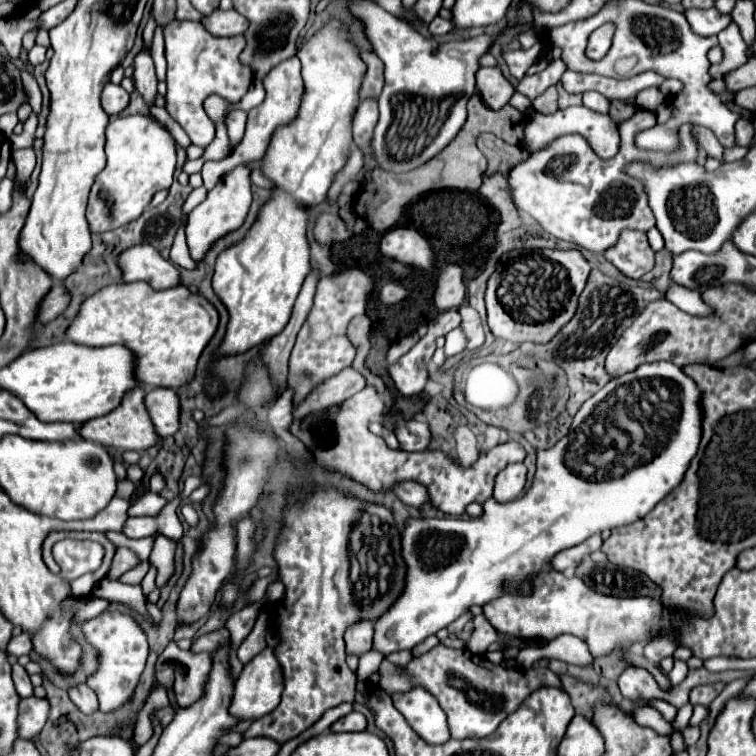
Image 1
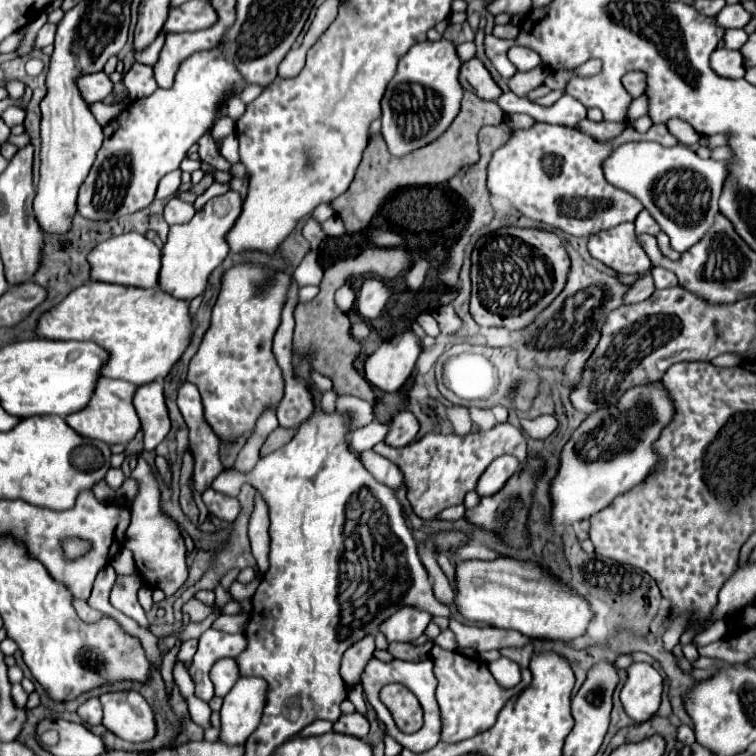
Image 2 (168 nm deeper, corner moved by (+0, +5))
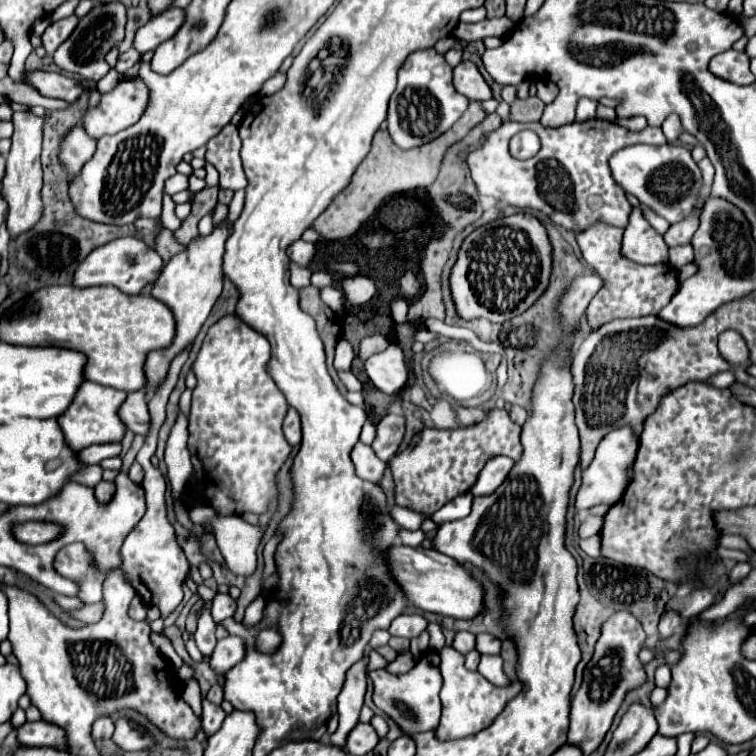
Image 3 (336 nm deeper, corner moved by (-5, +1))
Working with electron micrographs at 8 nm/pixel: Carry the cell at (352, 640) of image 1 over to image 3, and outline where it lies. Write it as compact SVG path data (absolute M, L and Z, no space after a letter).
M368 656L358 660L348 672L346 672L346 682L344 688L338 696L338 716L340 716L340 726L338 730L330 736L330 744L344 748L344 740L358 724L360 708L364 706L364 694L366 694L366 684L368 684Z

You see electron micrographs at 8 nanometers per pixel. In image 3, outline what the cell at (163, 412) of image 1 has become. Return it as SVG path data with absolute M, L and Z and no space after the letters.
M144 390L130 392L126 402L120 408L120 418L130 426L132 432L146 436L150 432L150 412L148 412L148 394Z

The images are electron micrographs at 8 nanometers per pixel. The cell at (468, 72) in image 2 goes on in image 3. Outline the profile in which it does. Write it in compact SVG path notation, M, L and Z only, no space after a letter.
M464 60L454 68L454 88L464 96L468 96L468 100L482 102L492 98L492 88L478 72L478 66L470 60Z

